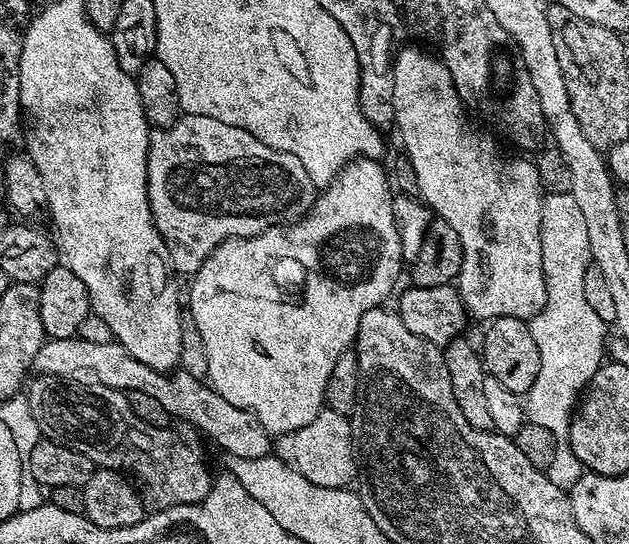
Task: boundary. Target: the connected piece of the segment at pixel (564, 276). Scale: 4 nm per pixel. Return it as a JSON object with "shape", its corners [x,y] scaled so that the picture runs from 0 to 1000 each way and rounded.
{"shape":[[[906,355],[879,357],[866,362],[862,375],[862,500],[868,515],[868,559],[843,586],[849,632],[855,632],[855,691],[836,726],[836,768],[849,779],[862,779],[882,805],[879,847],[866,871],[878,890],[893,897],[898,904],[908,903],[928,869],[924,847],[913,838],[905,820],[905,776],[913,767],[913,748],[933,711],[944,684],[962,664],[963,596],[932,559],[932,544],[925,544],[925,507],[938,487],[935,472],[935,443],[932,441],[932,412],[925,406],[925,390]]]}

